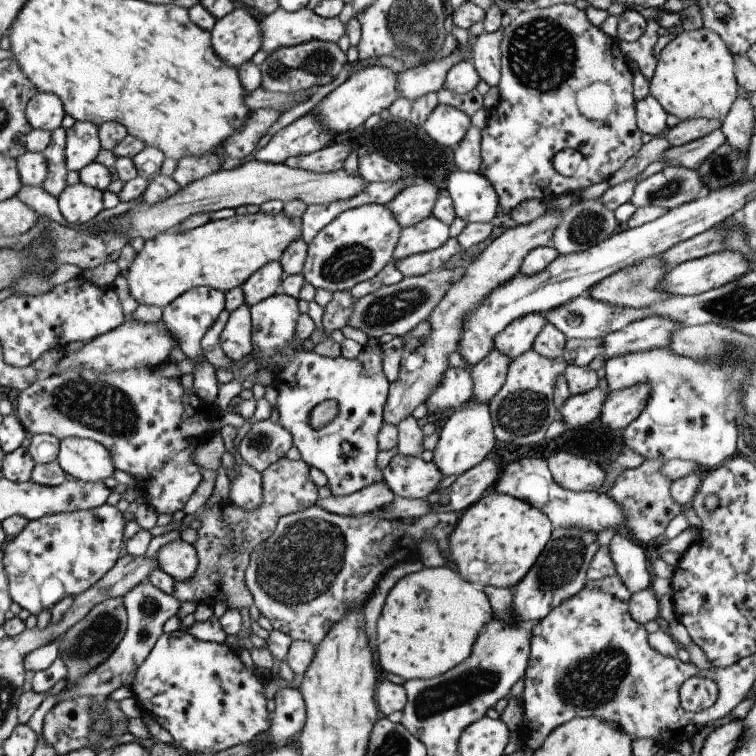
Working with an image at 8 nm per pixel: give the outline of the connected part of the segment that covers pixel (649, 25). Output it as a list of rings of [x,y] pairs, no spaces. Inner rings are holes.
[[[654,19],[646,21],[646,27],[643,34],[637,40],[631,42],[617,41],[620,51],[626,58],[632,59],[637,63],[638,70],[645,78],[647,84],[651,80],[656,65],[656,58],[653,56],[653,45],[657,39],[655,31],[658,24]]]

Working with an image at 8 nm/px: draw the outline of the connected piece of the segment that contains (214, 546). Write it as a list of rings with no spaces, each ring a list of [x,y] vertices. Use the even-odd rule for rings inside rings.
[[[285,457],[280,458],[277,462],[270,464],[263,469],[260,474],[262,484],[262,501],[259,507],[254,511],[243,511],[242,508],[236,507],[229,501],[219,502],[204,509],[199,521],[201,526],[196,530],[195,542],[191,545],[196,552],[198,565],[193,576],[186,581],[174,582],[172,595],[178,600],[179,604],[189,600],[205,601],[214,603],[221,598],[225,599],[227,609],[237,609],[241,607],[248,608],[252,604],[252,596],[244,583],[244,570],[247,568],[250,552],[259,543],[262,543],[268,536],[271,536],[278,518],[304,511],[310,506],[315,505],[317,498],[317,487],[309,480],[308,466],[301,460],[289,460]]]

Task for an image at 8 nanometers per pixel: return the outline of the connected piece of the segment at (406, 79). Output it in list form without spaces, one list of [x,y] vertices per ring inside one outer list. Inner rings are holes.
[[[455,47],[451,53],[440,59],[433,59],[411,67],[405,72],[397,73],[398,91],[400,96],[409,99],[423,96],[427,93],[437,92],[445,80],[447,71],[455,64],[461,62],[459,47]]]

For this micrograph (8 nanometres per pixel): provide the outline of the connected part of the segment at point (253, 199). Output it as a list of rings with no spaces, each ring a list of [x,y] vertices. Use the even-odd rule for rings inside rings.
[[[253,160],[234,169],[217,171],[188,183],[157,204],[147,204],[142,200],[133,208],[116,216],[114,224],[109,223],[108,220],[104,226],[104,232],[124,237],[127,241],[141,238],[145,242],[154,239],[158,234],[173,230],[188,216],[201,213],[209,214],[215,210],[221,210],[221,208],[236,209],[245,205],[259,207],[271,199],[279,199],[283,203],[290,200],[300,200],[306,205],[321,206],[353,199],[367,186],[367,183],[361,175],[347,173],[342,167],[328,173],[312,173],[303,169],[292,169],[281,163],[271,164]]]

